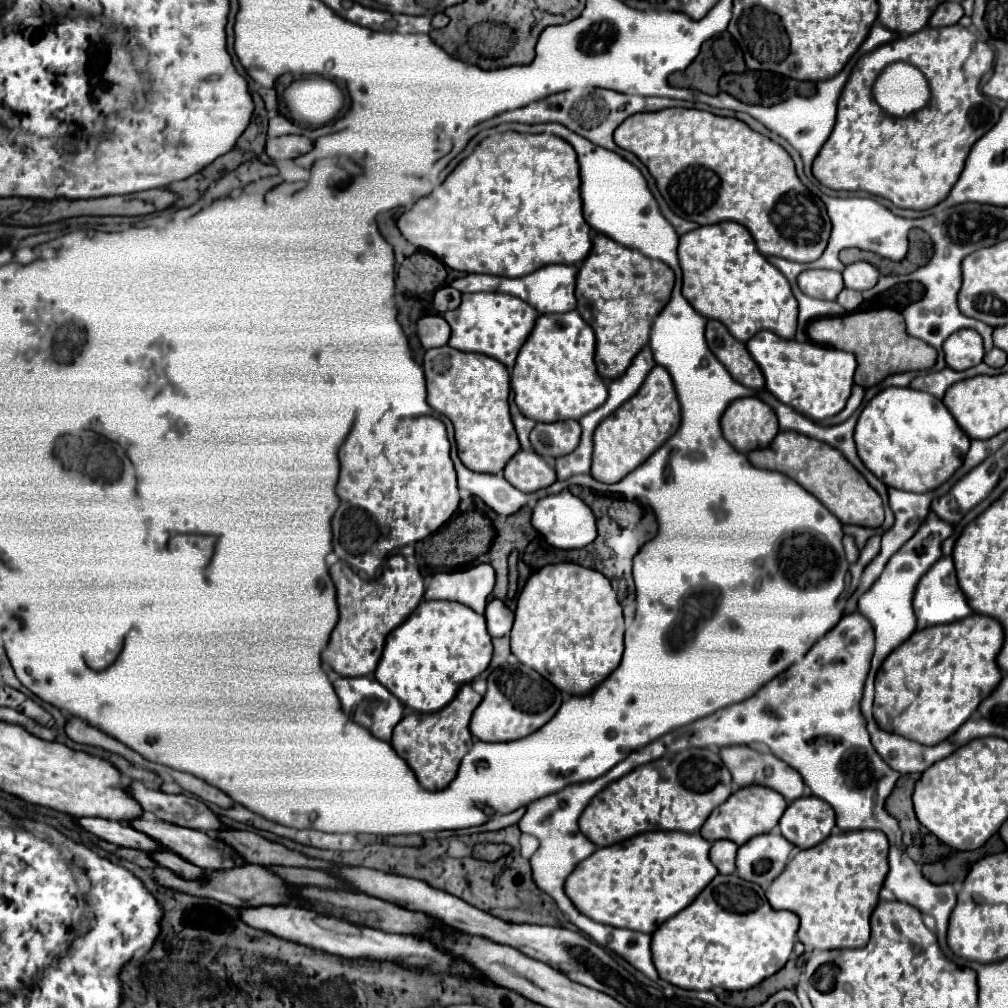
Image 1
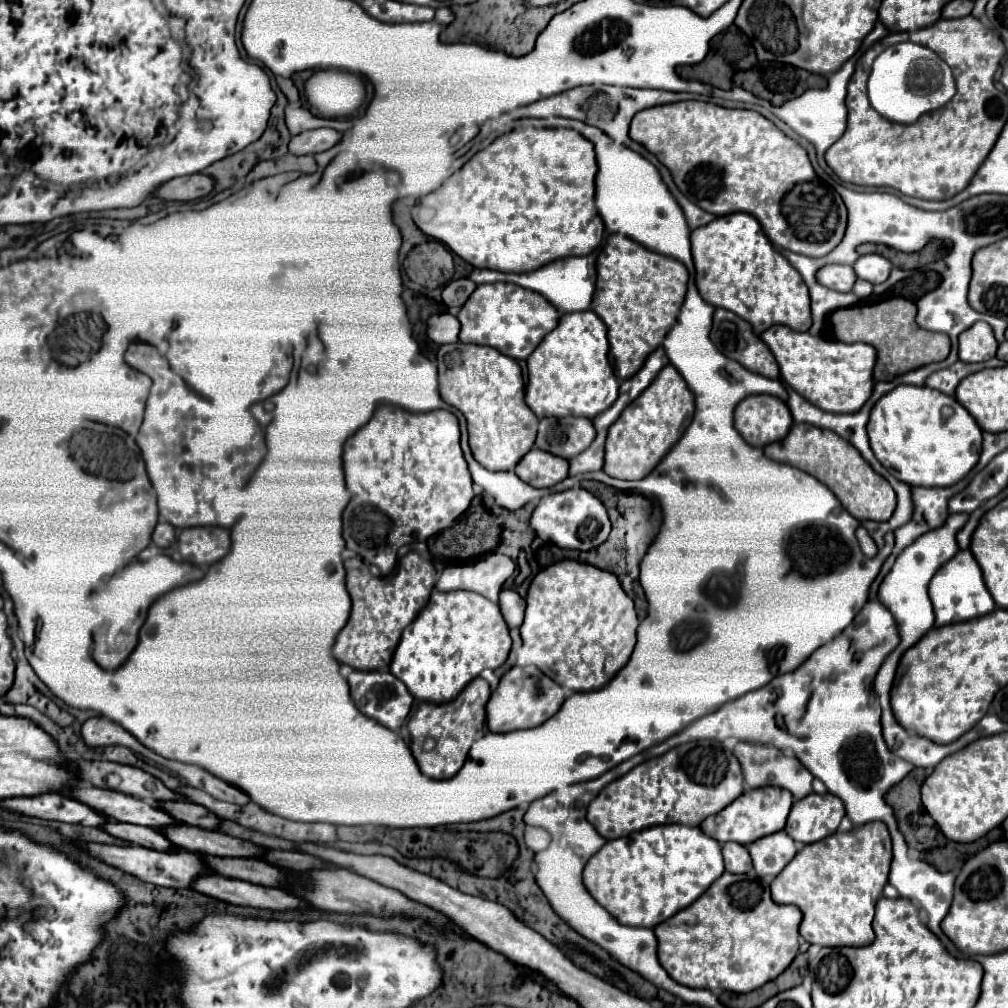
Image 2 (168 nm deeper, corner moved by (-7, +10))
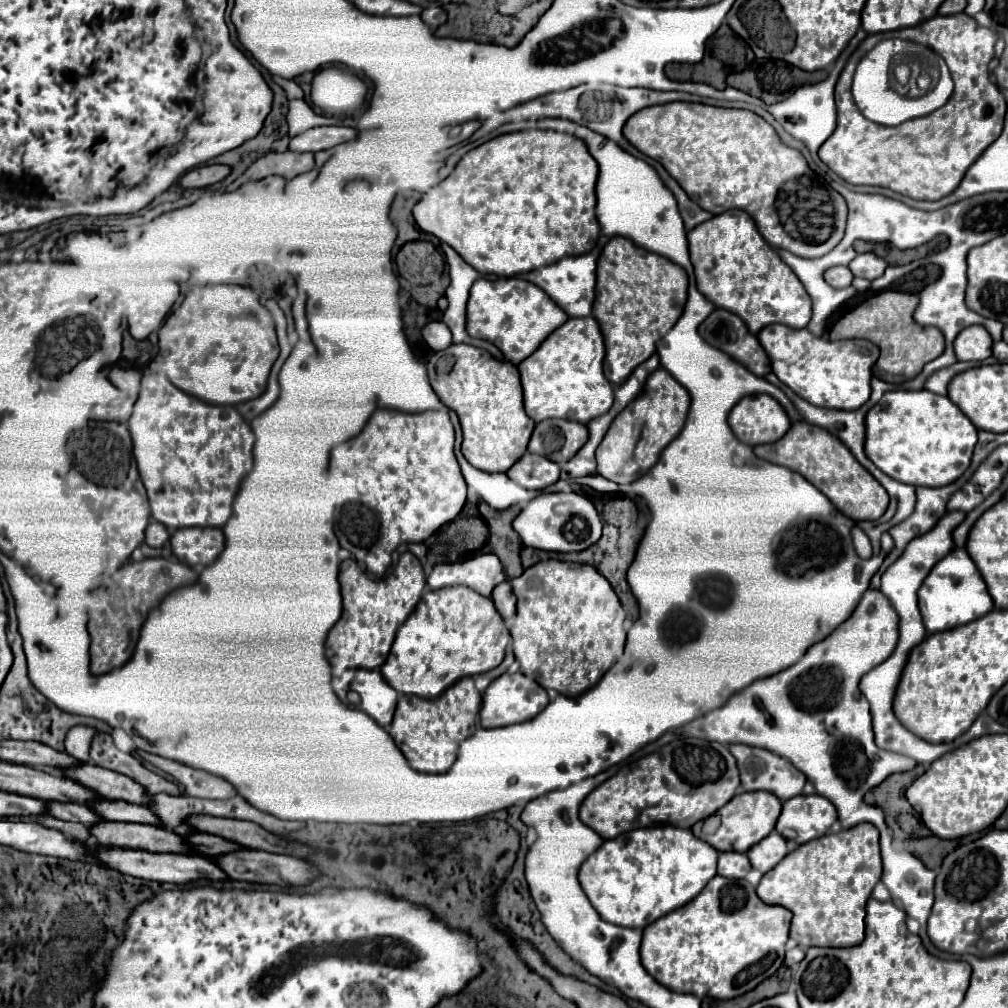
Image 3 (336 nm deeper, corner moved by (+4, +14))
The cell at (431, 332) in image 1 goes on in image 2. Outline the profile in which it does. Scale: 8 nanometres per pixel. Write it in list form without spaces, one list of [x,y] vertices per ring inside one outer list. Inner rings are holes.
[[[434,314],[428,320],[428,338],[436,344],[452,344],[458,340],[460,322],[452,314]]]

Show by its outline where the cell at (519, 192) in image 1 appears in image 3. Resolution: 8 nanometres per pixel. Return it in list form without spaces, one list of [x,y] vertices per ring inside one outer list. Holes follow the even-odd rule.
[[[521,130],[501,134],[469,150],[455,170],[413,206],[415,224],[449,244],[481,274],[515,276],[557,262],[569,254],[589,252],[599,236],[595,218],[597,162],[581,138],[553,130]]]

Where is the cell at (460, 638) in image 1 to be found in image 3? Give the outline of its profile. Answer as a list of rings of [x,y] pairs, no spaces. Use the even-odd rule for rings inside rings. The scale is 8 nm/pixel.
[[[465,586],[425,590],[413,614],[399,626],[381,674],[401,694],[435,698],[459,678],[483,674],[499,666],[507,644],[509,630],[491,598]]]

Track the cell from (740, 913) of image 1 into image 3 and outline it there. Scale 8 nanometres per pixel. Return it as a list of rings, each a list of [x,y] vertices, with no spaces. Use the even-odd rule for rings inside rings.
[[[715,876],[685,906],[661,916],[643,930],[641,962],[663,986],[675,992],[729,1000],[743,996],[773,976],[785,958],[791,912],[769,906],[745,880]]]

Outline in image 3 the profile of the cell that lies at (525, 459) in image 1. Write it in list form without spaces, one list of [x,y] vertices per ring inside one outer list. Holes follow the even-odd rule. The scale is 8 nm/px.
[[[525,452],[509,470],[507,476],[527,490],[543,490],[559,480],[559,466],[541,458],[539,454]]]

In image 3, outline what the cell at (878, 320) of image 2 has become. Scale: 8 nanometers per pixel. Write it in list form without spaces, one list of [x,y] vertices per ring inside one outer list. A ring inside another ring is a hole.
[[[883,290],[875,296],[867,298],[863,304],[859,304],[855,310],[847,312],[839,322],[831,328],[829,338],[863,338],[879,346],[881,356],[873,366],[873,376],[877,376],[883,382],[901,384],[905,380],[915,378],[921,368],[943,354],[945,350],[945,338],[939,328],[933,326],[919,326],[913,320],[913,310],[917,308],[917,296],[895,292],[895,290]]]

